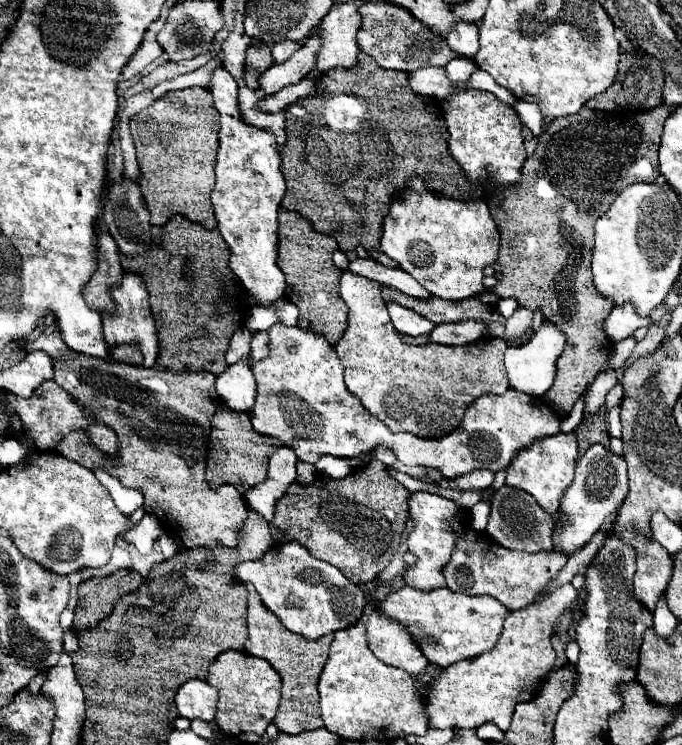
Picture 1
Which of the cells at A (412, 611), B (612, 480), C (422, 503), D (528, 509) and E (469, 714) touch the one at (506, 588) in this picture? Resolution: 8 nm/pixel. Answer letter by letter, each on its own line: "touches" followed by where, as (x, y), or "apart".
A: touches (481, 595)
B: touches (559, 552)
C: touches (452, 557)
D: touches (513, 549)
E: touches (525, 606)

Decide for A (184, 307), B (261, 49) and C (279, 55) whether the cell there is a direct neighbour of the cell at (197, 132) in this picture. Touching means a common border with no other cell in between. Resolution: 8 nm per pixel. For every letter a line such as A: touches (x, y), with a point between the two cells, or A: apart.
A: touches (191, 221)
B: apart
C: apart

